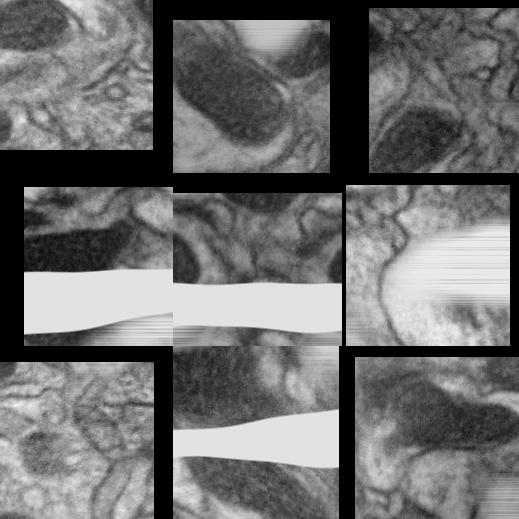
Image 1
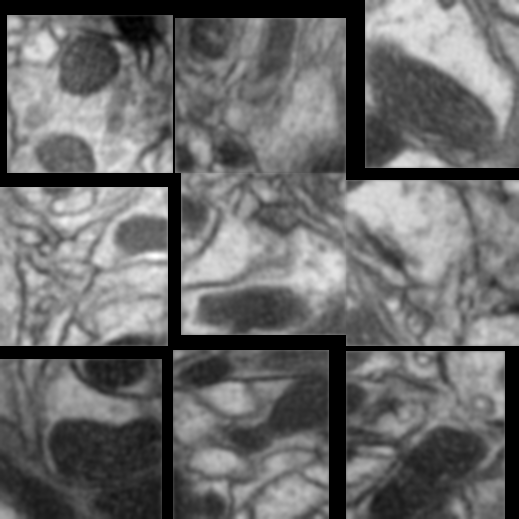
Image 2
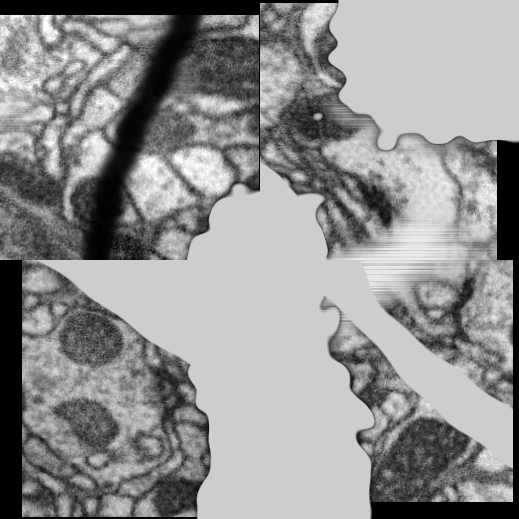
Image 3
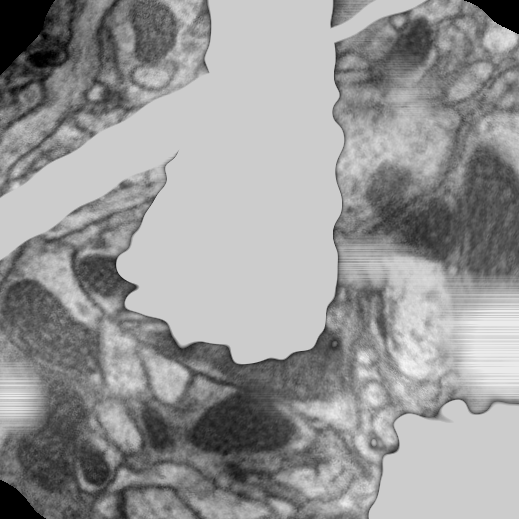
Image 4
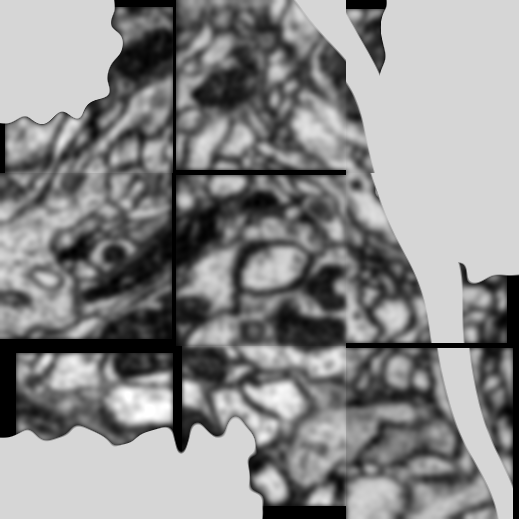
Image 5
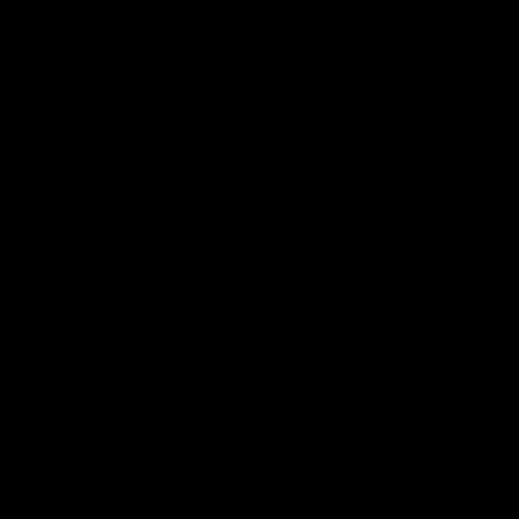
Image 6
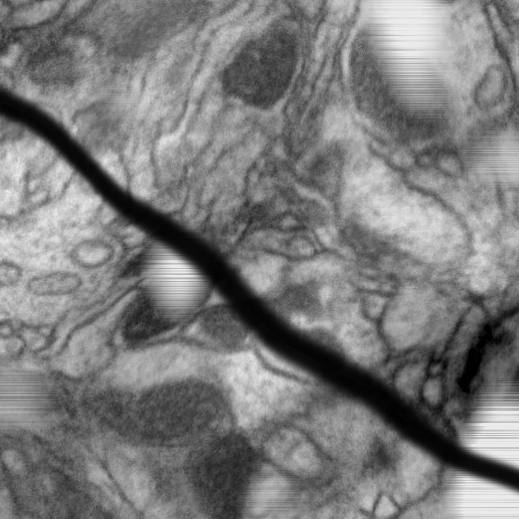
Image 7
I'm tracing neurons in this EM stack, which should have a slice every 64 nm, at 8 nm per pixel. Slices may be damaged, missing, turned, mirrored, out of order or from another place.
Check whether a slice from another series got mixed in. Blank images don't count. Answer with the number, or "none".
none

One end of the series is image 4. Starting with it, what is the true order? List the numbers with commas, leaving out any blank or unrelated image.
4, 2, 3, 1, 7, 5

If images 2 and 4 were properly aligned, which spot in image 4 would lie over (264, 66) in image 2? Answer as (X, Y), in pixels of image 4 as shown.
(372, 74)

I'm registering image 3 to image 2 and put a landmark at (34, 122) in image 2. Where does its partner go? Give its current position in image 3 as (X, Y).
(44, 386)

